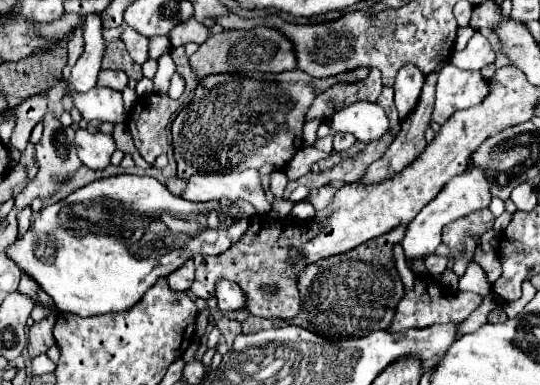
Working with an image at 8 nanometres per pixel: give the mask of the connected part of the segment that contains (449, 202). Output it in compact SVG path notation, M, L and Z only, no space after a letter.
M471 165L471 169L463 171L463 175L457 175L455 179L451 179L447 187L443 187L443 191L439 191L439 195L431 203L427 203L423 211L409 223L405 239L403 239L405 255L411 259L411 257L423 257L425 253L433 253L441 243L441 231L447 223L459 217L465 217L477 209L487 207L489 201L491 201L491 193L489 193L485 171L477 165Z

